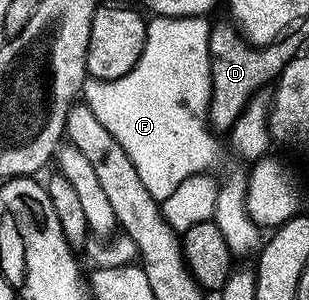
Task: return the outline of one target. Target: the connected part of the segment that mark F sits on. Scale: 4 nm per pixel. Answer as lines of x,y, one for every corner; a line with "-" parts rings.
154,17
146,24
146,40
144,41
144,53
140,53
140,61
136,61
136,65
128,73
124,73
124,77
119,79
91,79
87,78
85,85
82,87
81,98
92,109
92,113
96,113
96,117
100,117
100,125
104,125
104,129
108,129
108,133
112,133
112,137
116,137
116,141
120,141
120,145
124,145
124,153
128,153
128,157
132,157
132,165
136,165
136,173
140,173
140,181
144,181
144,189
148,189
148,193
152,193
152,197
159,201
166,199
168,193
172,193
172,189
176,189
178,185
188,177
200,175
211,170
210,166
218,159
218,143
215,132
208,126
206,118
206,110
210,104
210,54
208,53
208,37
212,26
211,20
206,17

